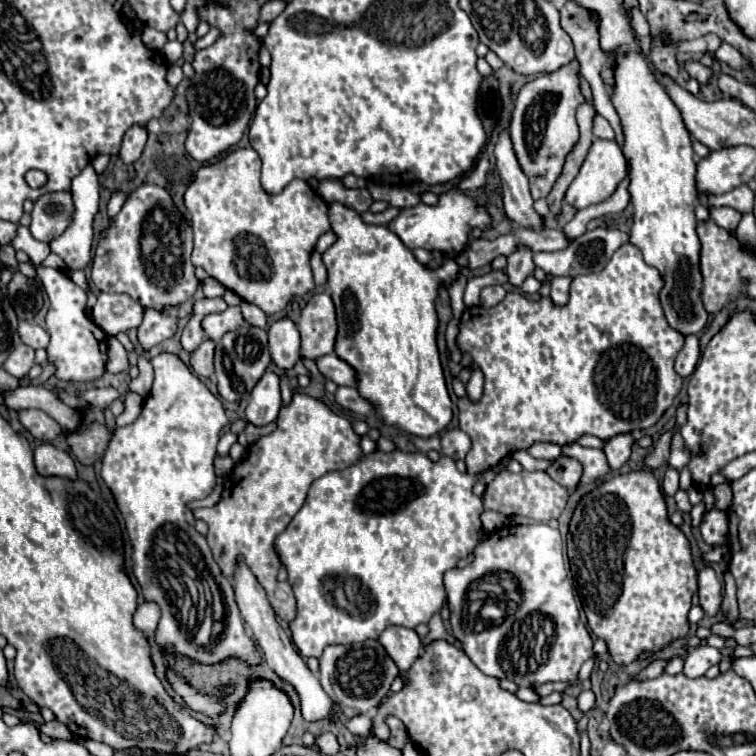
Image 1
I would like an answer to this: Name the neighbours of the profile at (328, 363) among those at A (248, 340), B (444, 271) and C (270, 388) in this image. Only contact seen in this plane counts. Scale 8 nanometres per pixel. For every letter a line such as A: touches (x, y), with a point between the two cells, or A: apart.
A: apart
B: touches (348, 365)
C: apart

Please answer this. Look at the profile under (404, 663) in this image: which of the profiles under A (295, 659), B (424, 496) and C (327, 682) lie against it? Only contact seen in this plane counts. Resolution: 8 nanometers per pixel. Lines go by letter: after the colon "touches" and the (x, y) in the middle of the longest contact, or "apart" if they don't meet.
A: apart
B: touches (395, 625)
C: touches (389, 655)

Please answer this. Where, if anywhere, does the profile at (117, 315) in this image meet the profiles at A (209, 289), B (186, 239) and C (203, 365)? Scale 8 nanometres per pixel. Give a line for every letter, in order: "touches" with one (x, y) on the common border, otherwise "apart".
A: apart
B: touches (126, 294)
C: apart

